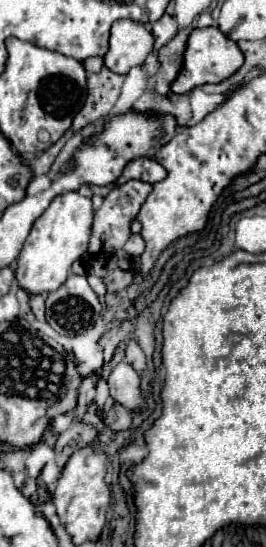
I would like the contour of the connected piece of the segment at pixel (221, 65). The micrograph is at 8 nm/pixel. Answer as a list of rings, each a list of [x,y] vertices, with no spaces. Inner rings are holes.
[[[205,27],[205,29],[193,29],[191,39],[187,43],[187,51],[185,51],[185,65],[183,71],[179,73],[179,77],[173,83],[173,91],[175,93],[187,93],[199,85],[205,83],[219,83],[229,79],[235,71],[239,71],[239,67],[243,65],[243,51],[239,49],[239,45],[229,39],[219,27]]]

